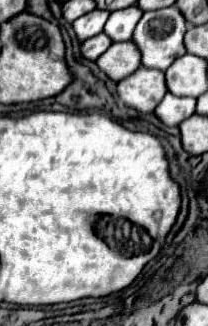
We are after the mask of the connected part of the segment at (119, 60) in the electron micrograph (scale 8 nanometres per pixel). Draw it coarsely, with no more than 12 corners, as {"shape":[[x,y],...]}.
{"shape":[[112,43],[98,59],[98,69],[112,81],[134,73],[134,43]]}

